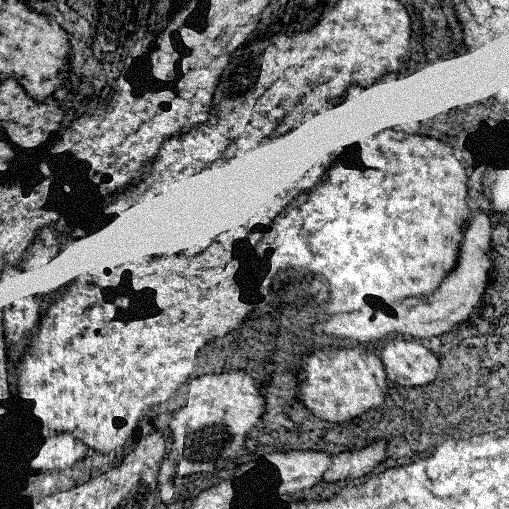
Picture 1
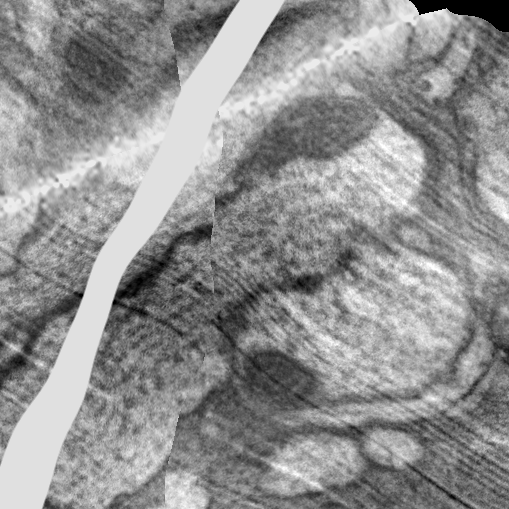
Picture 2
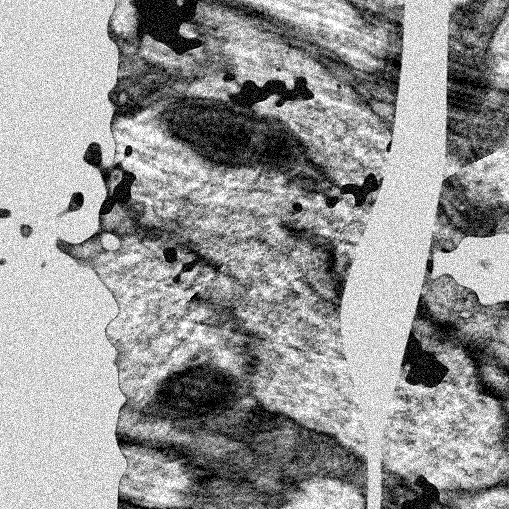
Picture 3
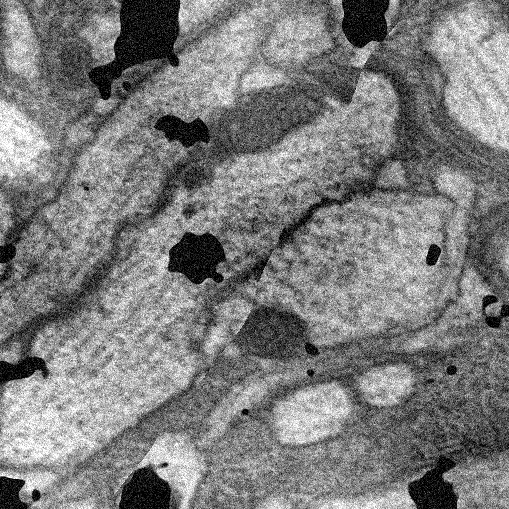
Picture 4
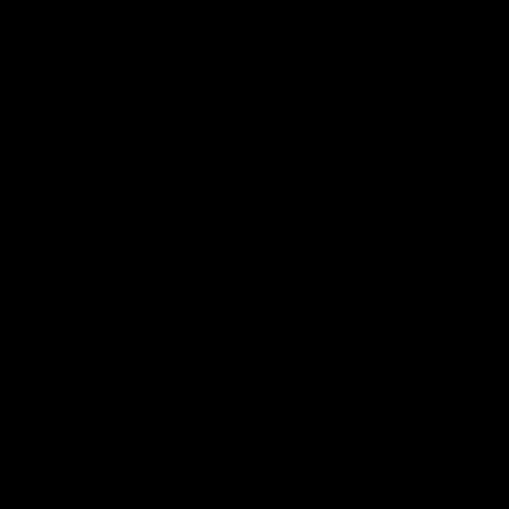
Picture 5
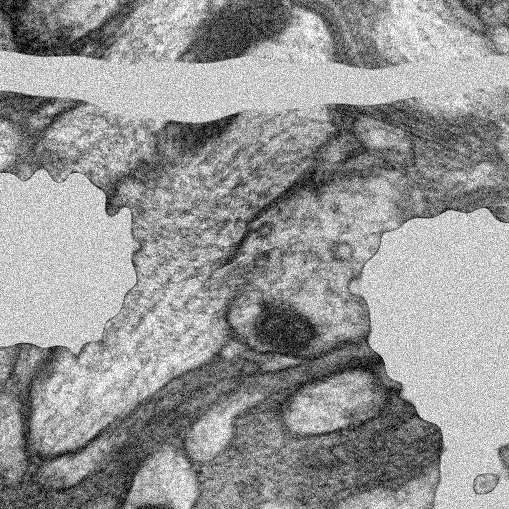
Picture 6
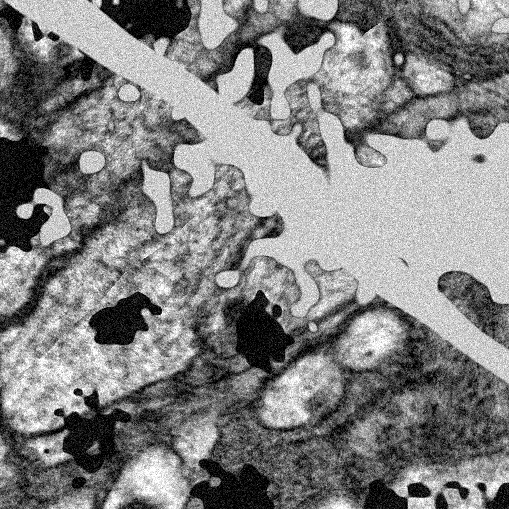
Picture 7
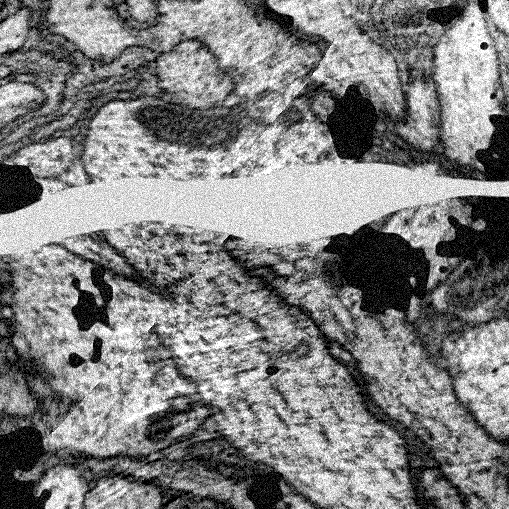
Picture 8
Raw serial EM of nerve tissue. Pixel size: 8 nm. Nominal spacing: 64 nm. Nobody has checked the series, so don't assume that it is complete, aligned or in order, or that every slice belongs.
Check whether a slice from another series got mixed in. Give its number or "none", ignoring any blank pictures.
none

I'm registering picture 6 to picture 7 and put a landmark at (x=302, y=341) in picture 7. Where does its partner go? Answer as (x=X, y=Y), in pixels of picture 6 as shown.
(x=352, y=356)

